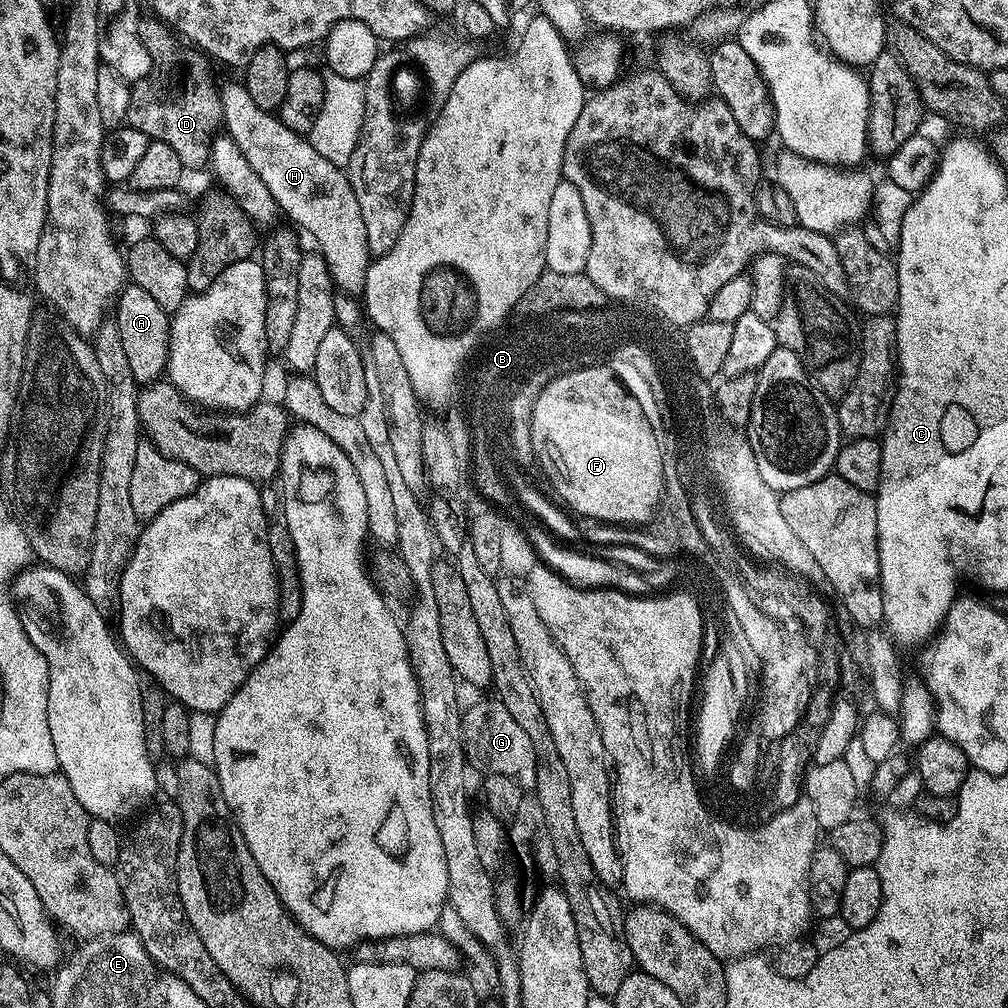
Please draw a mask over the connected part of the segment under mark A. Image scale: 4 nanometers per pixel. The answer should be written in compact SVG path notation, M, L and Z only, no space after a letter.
M128 282L121 289L120 295L114 303L114 323L117 326L118 336L122 340L123 349L126 350L127 361L130 362L131 373L140 386L155 384L165 375L168 367L168 352L172 325L170 314L154 302L142 286Z

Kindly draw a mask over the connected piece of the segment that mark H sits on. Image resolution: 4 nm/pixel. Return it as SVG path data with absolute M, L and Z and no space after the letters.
M243 83L228 84L219 89L220 105L222 106L222 128L230 139L242 150L242 155L250 166L262 178L266 190L274 194L274 202L281 213L284 212L304 232L312 235L317 244L319 255L328 263L328 270L333 283L350 294L364 291L366 270L370 263L370 253L366 242L366 222L362 222L362 209L358 206L358 198L354 198L354 190L348 181L348 173L341 165L326 162L318 150L301 133L290 130L280 120L279 115L262 110L254 103L254 98L244 89Z

